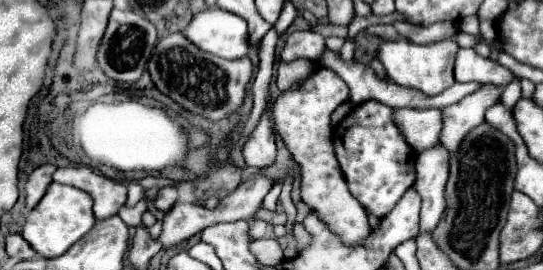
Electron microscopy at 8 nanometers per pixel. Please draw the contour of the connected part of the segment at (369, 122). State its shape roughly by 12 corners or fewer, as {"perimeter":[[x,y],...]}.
{"perimeter":[[364,102],[338,134],[352,196],[386,216],[414,184],[392,108]]}

